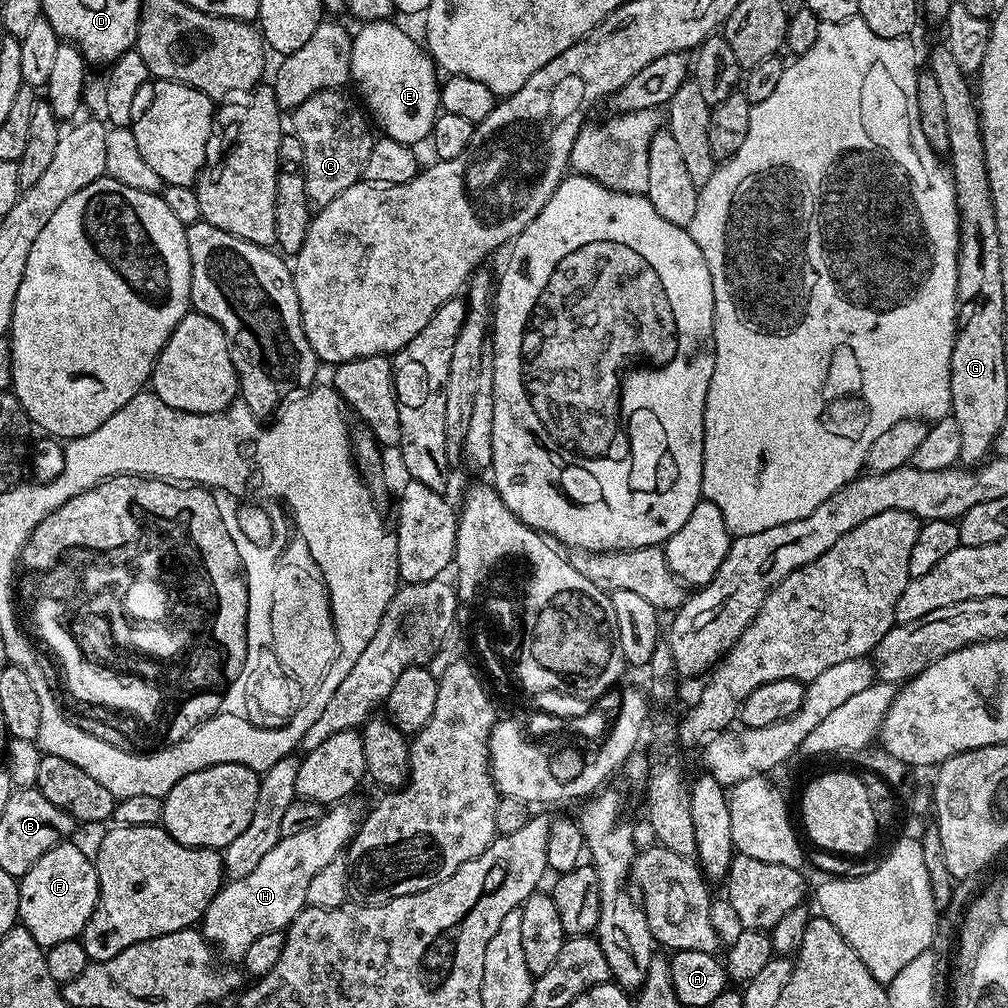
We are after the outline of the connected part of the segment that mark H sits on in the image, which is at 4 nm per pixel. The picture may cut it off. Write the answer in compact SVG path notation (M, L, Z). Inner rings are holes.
M337 802L325 811L324 816L310 830L302 834L283 837L274 850L246 874L246 878L228 880L220 893L204 911L202 931L209 944L218 946L221 957L228 962L243 961L247 948L261 934L284 932L293 918L308 904L310 878L330 861L337 859L356 834L362 819L362 808L353 802Z

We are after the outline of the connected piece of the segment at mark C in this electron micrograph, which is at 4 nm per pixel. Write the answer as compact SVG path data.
M327 88L306 98L306 102L290 112L291 131L300 143L298 154L304 158L302 173L308 203L317 209L334 202L342 190L350 190L350 186L361 183L366 158L370 158L374 139L373 125L365 109L355 99L352 101L346 93L344 90Z

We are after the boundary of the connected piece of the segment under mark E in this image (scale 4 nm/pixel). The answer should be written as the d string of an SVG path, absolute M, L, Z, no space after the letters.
M391 19L369 20L361 23L360 29L355 29L352 38L352 74L350 80L353 85L356 83L356 88L360 91L361 96L359 99L366 105L371 119L377 125L380 123L384 127L382 129L383 135L394 138L394 142L417 146L416 144L422 143L423 140L425 143L431 137L432 127L441 111L441 81L436 80L438 69L432 57L422 47L421 41L419 39L416 41L410 33L403 32L398 25L392 23Z

